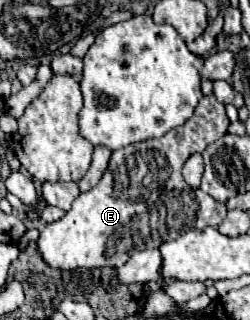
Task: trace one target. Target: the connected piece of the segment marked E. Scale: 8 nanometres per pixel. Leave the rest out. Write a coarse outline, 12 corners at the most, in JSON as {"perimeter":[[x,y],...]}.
{"perimeter":[[214,95],[112,153],[38,239],[56,269],[122,267],[226,205],[182,165],[230,121]]}

